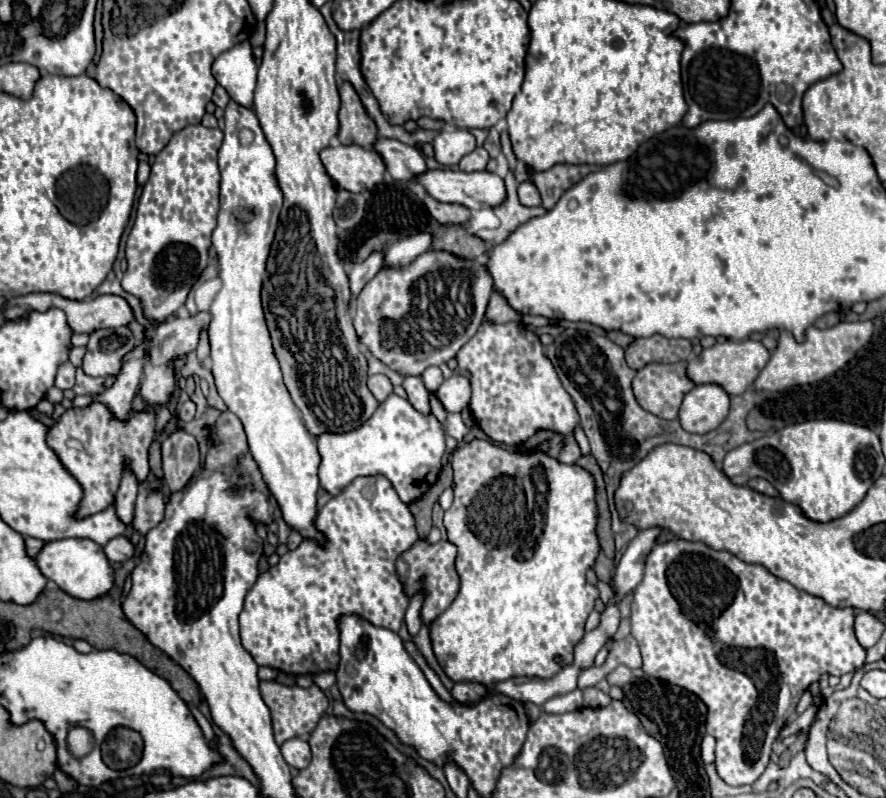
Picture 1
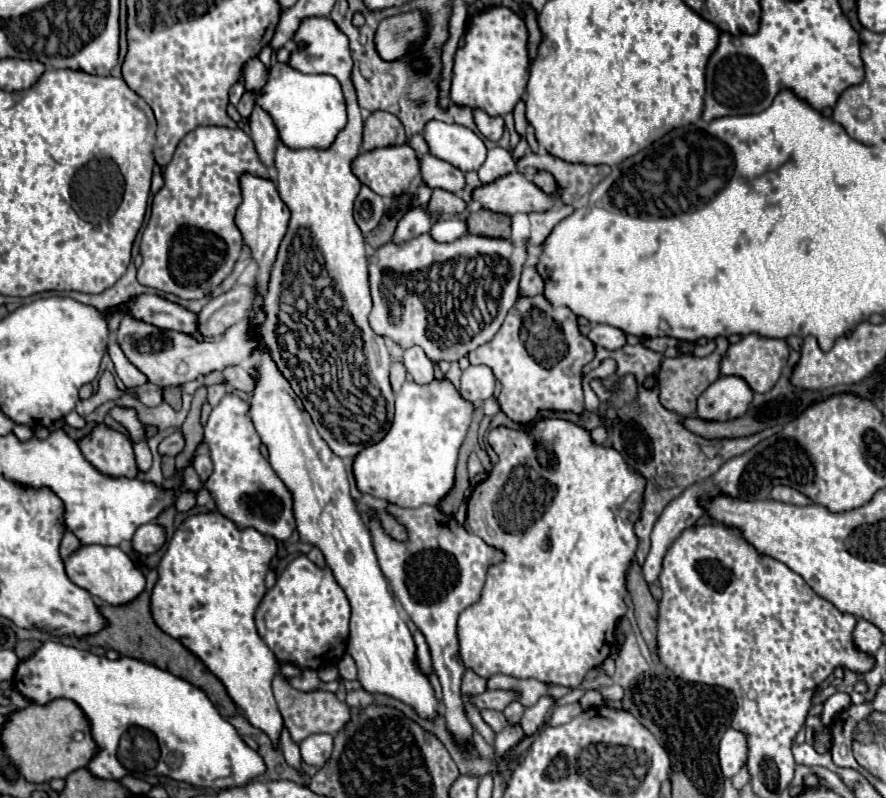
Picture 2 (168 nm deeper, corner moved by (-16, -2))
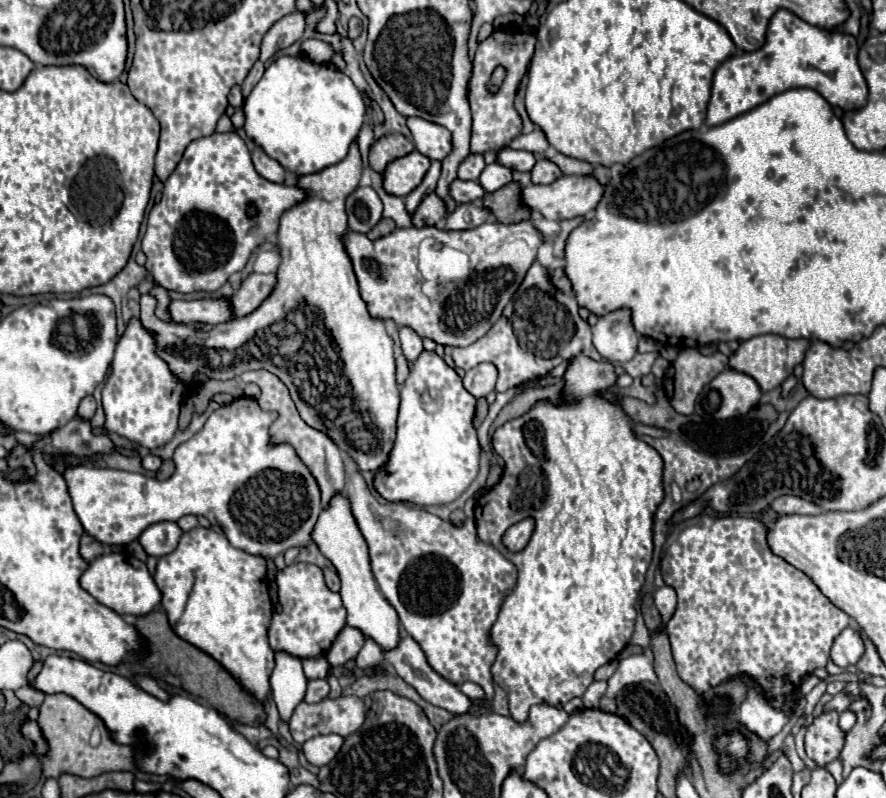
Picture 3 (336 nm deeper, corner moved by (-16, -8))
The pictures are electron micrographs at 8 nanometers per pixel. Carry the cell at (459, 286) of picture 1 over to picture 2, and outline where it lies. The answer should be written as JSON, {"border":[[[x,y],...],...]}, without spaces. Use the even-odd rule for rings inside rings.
{"border":[[[422,234],[402,246],[388,242],[376,250],[376,256],[378,262],[370,264],[370,290],[374,300],[374,308],[370,312],[372,330],[380,336],[392,338],[402,348],[420,346],[428,358],[438,364],[442,360],[460,360],[494,338],[506,312],[518,298],[518,280],[526,260],[526,250],[500,238],[464,234],[456,242],[438,244],[430,234]]]}

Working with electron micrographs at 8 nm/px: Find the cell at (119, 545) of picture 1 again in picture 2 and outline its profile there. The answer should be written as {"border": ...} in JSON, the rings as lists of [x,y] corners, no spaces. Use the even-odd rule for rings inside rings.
{"border":[[[154,522],[140,526],[132,538],[132,548],[138,554],[154,554],[162,544],[164,544],[164,530]]]}

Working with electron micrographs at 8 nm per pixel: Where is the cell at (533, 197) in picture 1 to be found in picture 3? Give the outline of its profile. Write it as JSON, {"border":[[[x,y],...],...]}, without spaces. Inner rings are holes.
{"border":[[[538,158],[532,168],[532,182],[534,184],[552,184],[560,176],[562,176],[560,168],[548,158]]]}

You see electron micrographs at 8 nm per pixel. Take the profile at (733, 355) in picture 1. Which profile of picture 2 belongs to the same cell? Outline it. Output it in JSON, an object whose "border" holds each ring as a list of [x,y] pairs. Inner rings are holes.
{"border":[[[756,334],[742,336],[740,342],[730,344],[726,356],[722,358],[720,372],[722,376],[740,376],[754,392],[768,392],[782,376],[782,370],[788,362],[788,344],[778,338],[760,338]]]}

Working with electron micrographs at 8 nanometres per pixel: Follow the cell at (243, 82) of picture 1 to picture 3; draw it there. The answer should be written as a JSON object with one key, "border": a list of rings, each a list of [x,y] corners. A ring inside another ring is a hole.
{"border":[[[256,148],[256,150],[252,152],[252,162],[254,162],[256,172],[258,172],[260,176],[264,176],[266,180],[276,182],[276,184],[282,184],[282,182],[284,182],[284,174],[286,174],[284,168],[282,168],[276,160],[268,158],[262,148]]]}

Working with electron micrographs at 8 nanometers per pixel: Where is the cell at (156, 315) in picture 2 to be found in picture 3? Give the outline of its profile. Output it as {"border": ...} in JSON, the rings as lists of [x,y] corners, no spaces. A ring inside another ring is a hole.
{"border":[[[228,296],[202,298],[202,300],[172,300],[170,314],[176,322],[182,322],[182,324],[204,322],[212,326],[220,322],[228,322],[234,316],[232,302]]]}

